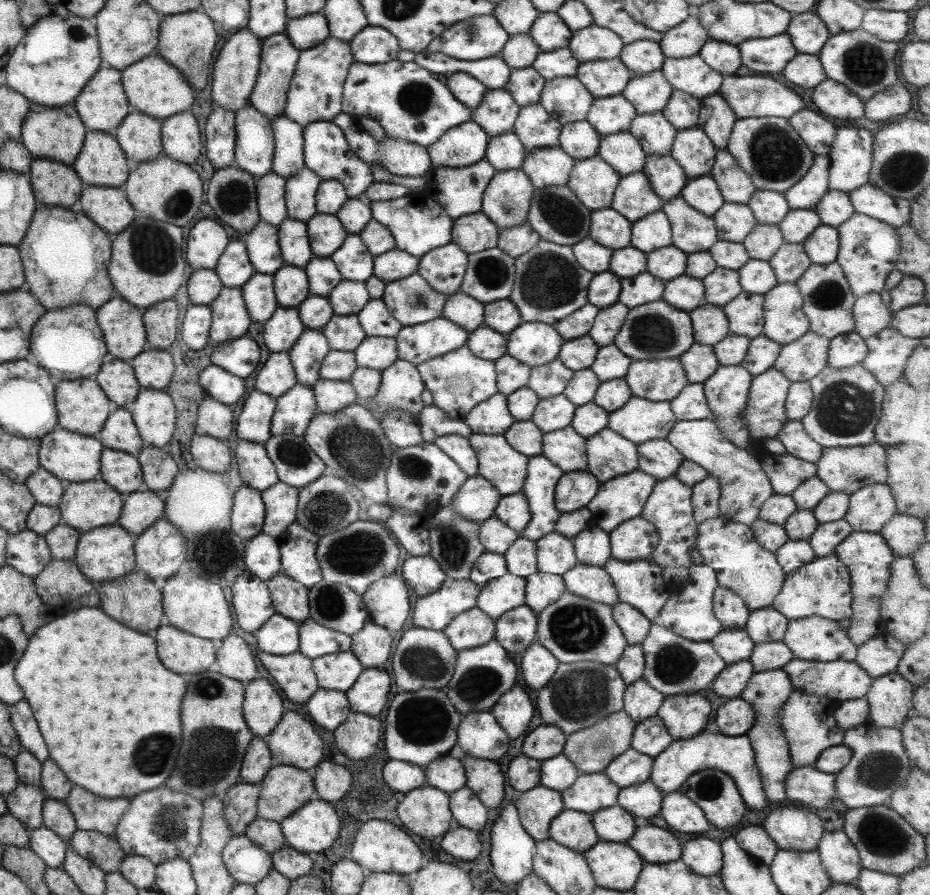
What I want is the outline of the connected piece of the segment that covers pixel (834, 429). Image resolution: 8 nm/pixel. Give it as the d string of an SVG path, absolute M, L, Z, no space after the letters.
M861 363L841 369L826 364L808 383L813 393L811 408L800 422L811 440L822 448L866 446L876 442L874 427L880 418L884 390Z

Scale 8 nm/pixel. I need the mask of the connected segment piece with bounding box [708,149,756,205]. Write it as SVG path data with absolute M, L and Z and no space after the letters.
M716 149L715 162L708 174L718 186L724 202L746 205L755 186L726 149Z

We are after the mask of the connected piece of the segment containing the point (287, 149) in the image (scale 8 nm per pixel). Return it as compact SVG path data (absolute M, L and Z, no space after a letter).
M282 114L270 122L274 140L271 171L280 177L291 177L303 169L303 127Z

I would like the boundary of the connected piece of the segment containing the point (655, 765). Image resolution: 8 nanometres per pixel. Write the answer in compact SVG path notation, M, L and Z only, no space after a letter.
M701 732L694 737L685 740L674 740L665 747L655 758L652 758L652 767L649 775L651 781L659 791L665 793L675 792L691 774L699 772L707 766L727 773L733 779L739 795L747 808L759 810L769 802L763 794L763 783L759 777L759 771L755 766L753 749L747 735L725 736L721 733Z

